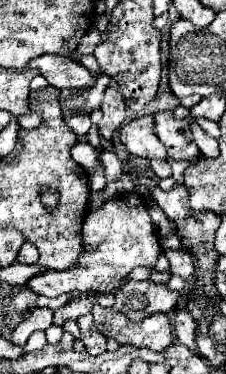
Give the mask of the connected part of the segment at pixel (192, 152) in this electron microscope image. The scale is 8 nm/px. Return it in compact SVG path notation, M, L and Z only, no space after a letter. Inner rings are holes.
M157 112L155 114L155 134L167 148L167 156L171 160L197 160L201 154L193 134L189 130L187 120L175 120L171 112Z

